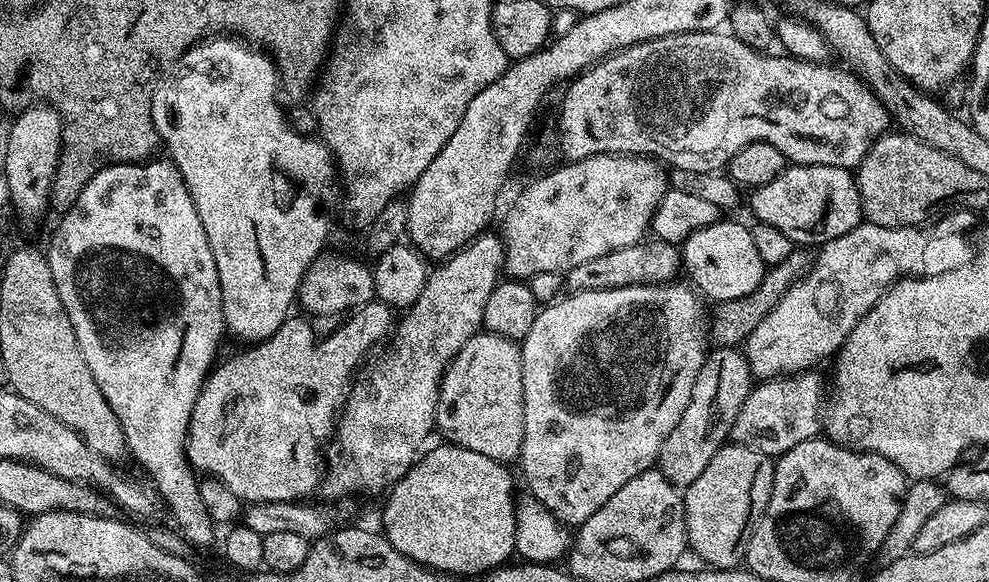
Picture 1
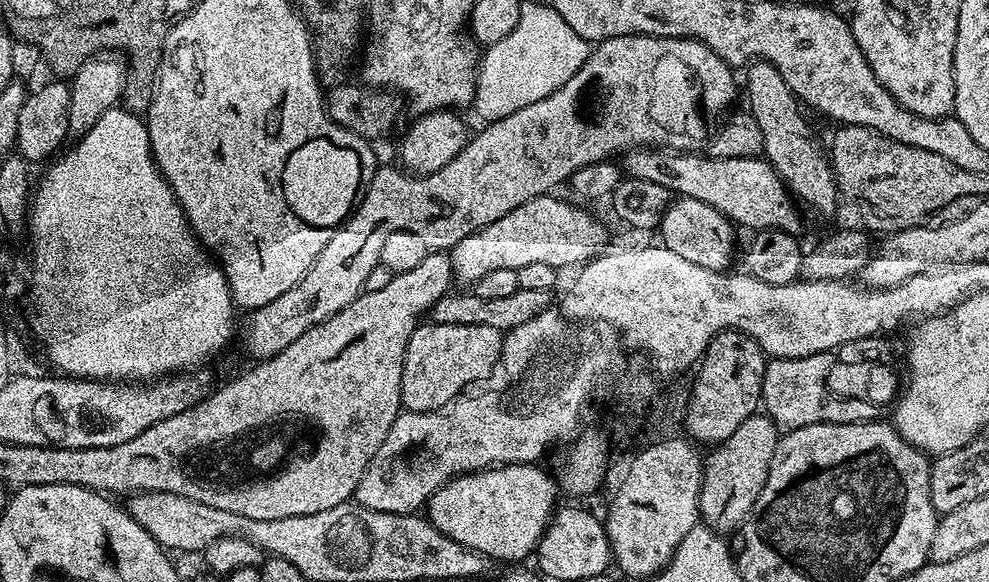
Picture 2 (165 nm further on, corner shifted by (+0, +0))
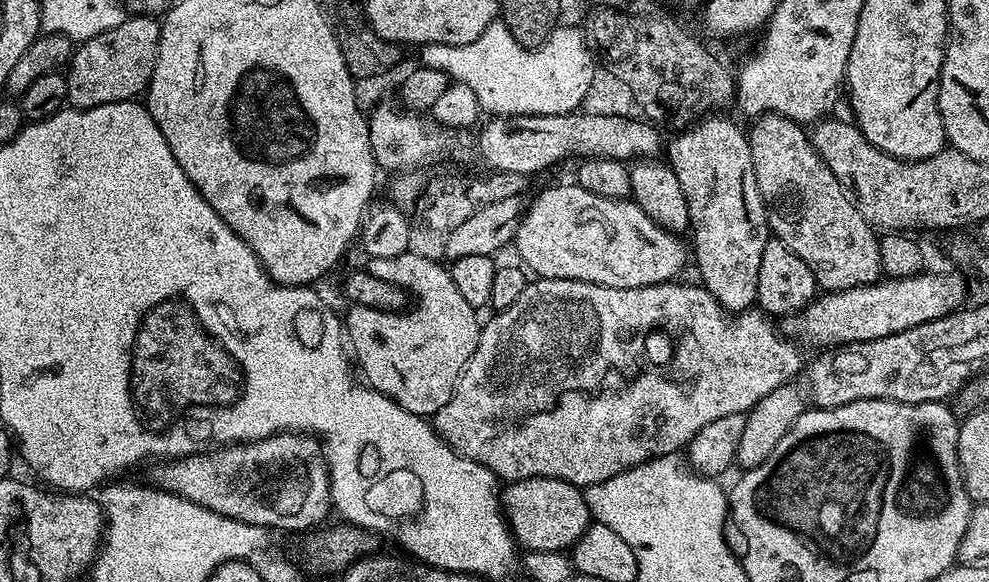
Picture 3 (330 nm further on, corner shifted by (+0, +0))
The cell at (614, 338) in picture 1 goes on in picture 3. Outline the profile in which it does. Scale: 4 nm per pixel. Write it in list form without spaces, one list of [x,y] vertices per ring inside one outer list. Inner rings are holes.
[[[922,270],[916,276],[910,276],[908,278],[902,278],[901,280],[893,280],[891,278],[881,278],[874,284],[867,284],[866,286],[858,286],[857,288],[851,288],[850,290],[842,290],[841,292],[824,292],[817,295],[816,299],[811,300],[810,303],[801,310],[801,312],[793,312],[790,316],[785,316],[779,321],[778,327],[789,340],[793,342],[801,342],[805,340],[808,344],[824,344],[820,346],[839,346],[842,344],[857,344],[863,340],[873,340],[874,338],[886,338],[890,334],[898,334],[902,330],[910,330],[914,326],[918,326],[922,322],[930,322],[931,320],[937,320],[943,316],[949,316],[950,313],[957,311],[965,303],[964,300],[964,280],[960,276],[951,276],[948,272],[928,272],[928,270]]]

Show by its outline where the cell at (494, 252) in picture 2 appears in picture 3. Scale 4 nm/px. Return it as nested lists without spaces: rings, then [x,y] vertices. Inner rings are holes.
[[[575,182],[568,184],[556,184],[553,188],[548,188],[536,201],[529,203],[524,209],[524,216],[520,219],[520,225],[516,231],[516,239],[514,241],[514,249],[521,256],[525,269],[531,270],[537,277],[553,280],[554,278],[562,278],[563,280],[581,280],[582,282],[594,282],[595,284],[605,284],[606,286],[614,286],[615,288],[641,288],[642,286],[654,286],[655,284],[666,284],[677,279],[676,276],[684,268],[684,263],[689,263],[690,252],[679,235],[674,232],[668,232],[658,222],[654,222],[654,218],[650,218],[650,214],[646,214],[646,210],[642,210],[636,205],[635,200],[625,198],[615,200],[614,198],[602,198],[602,194],[590,194],[590,190],[582,190],[582,186],[578,186]]]

